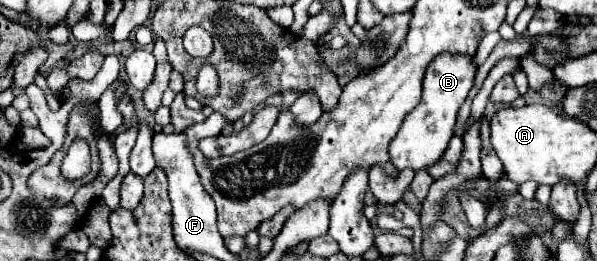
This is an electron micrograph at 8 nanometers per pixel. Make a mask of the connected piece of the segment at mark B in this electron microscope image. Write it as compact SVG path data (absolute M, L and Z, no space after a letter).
M443 52L443 56L437 56L427 66L427 72L423 78L421 102L405 116L403 126L399 128L399 132L389 144L389 156L397 168L425 170L427 166L441 160L453 136L457 112L465 102L469 90L473 88L475 72L477 72L477 66L473 62L473 56L451 56L451 52Z

